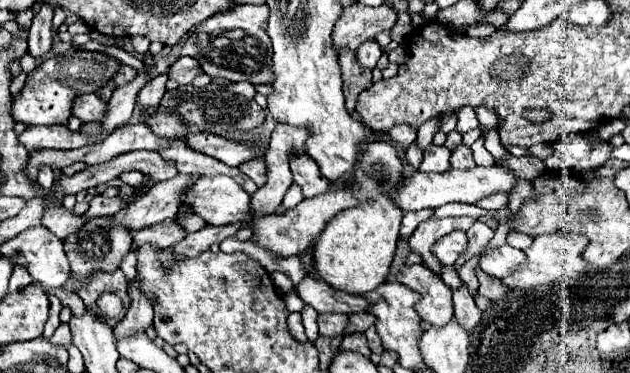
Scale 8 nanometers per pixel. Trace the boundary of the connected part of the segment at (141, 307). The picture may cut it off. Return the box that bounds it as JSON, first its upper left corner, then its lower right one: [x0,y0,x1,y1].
[113,277,155,339]

